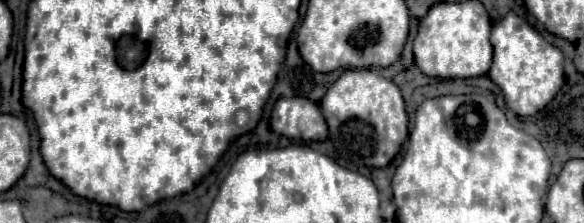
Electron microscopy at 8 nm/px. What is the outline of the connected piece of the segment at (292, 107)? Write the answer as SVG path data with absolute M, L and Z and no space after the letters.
M280 98L272 110L272 130L292 140L326 140L328 126L320 106L308 98Z

